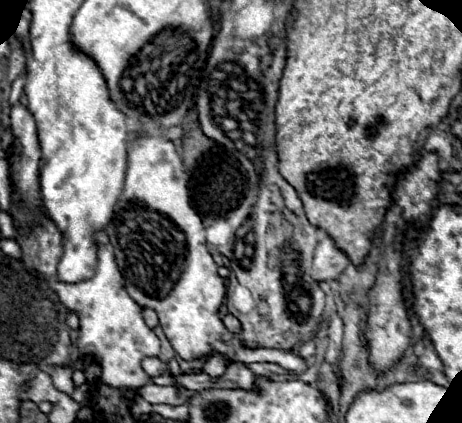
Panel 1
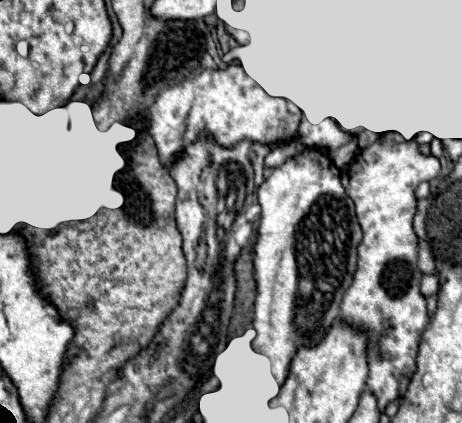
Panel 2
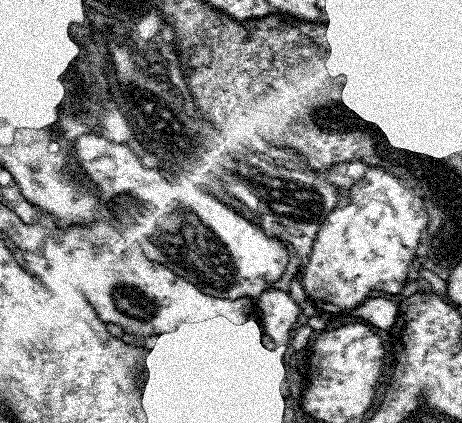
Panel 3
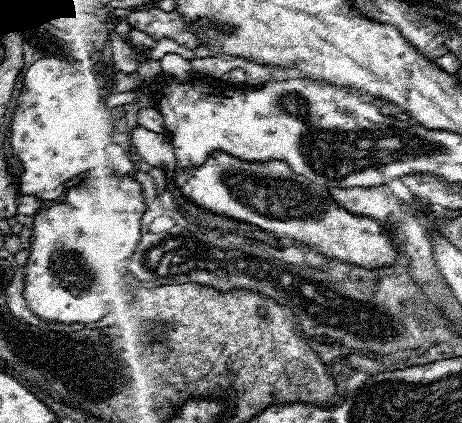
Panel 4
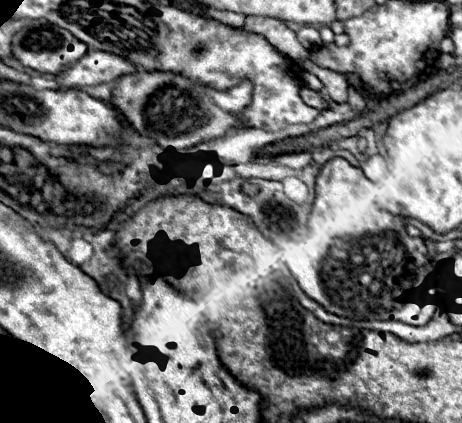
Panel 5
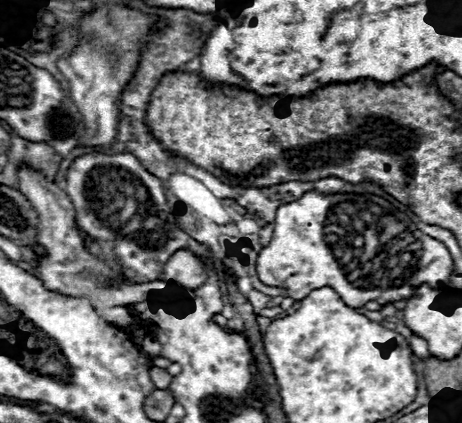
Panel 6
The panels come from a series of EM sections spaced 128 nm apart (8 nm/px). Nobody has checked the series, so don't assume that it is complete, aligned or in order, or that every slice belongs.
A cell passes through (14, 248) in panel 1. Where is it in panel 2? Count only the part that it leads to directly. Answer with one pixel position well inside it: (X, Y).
(426, 262)

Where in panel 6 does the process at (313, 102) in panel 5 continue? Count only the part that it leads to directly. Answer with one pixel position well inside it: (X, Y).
(71, 269)

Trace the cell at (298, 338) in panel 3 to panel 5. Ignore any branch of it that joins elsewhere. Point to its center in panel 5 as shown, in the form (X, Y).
(374, 168)

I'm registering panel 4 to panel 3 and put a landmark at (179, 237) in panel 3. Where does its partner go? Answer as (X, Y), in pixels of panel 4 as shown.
(263, 184)

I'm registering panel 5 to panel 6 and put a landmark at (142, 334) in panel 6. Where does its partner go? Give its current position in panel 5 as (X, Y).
(298, 36)

